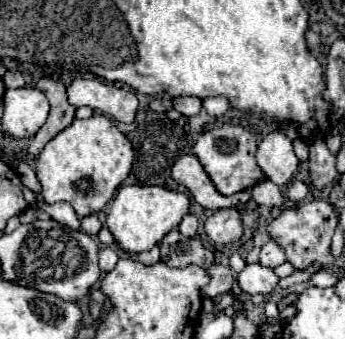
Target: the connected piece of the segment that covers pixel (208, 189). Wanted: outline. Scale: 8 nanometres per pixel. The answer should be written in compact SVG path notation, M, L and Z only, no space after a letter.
M194 155L178 157L174 167L172 167L172 177L180 185L188 187L190 193L194 195L194 199L204 209L210 209L210 211L218 211L218 209L224 209L224 207L238 207L240 203L248 203L250 197L252 197L252 187L242 189L242 191L238 191L230 197L222 195Z

